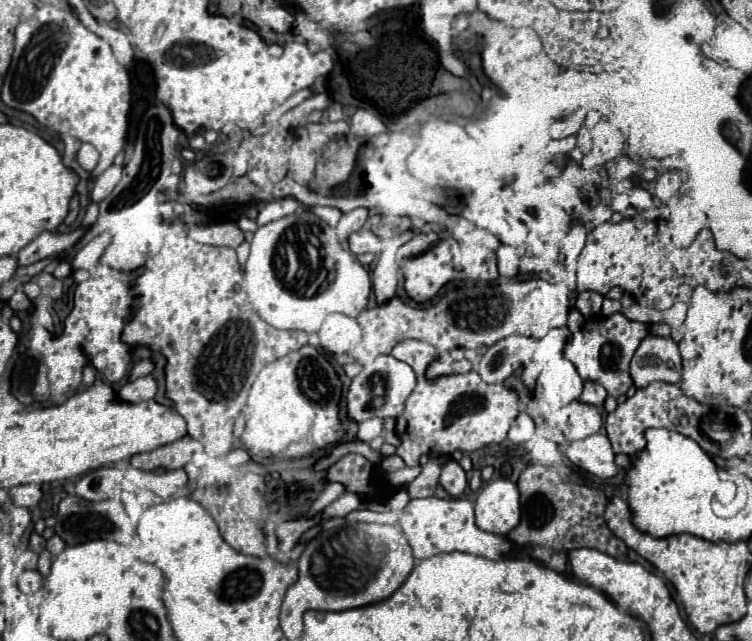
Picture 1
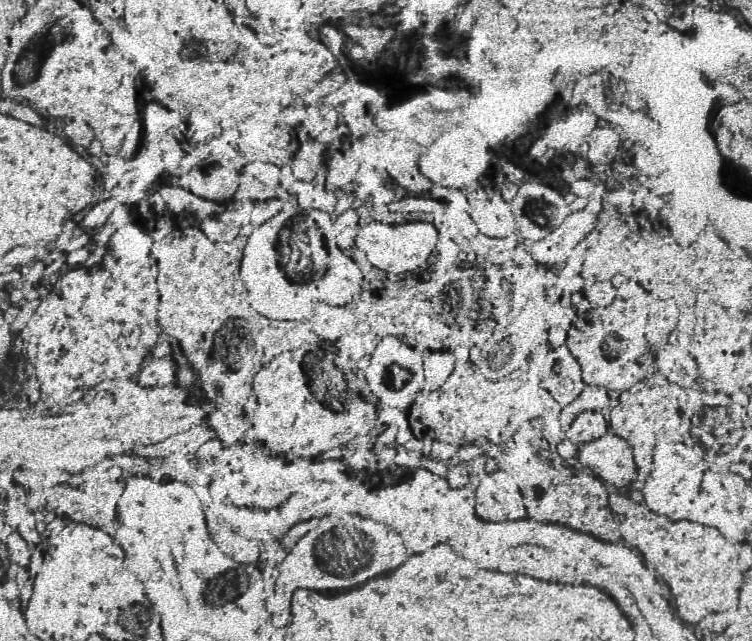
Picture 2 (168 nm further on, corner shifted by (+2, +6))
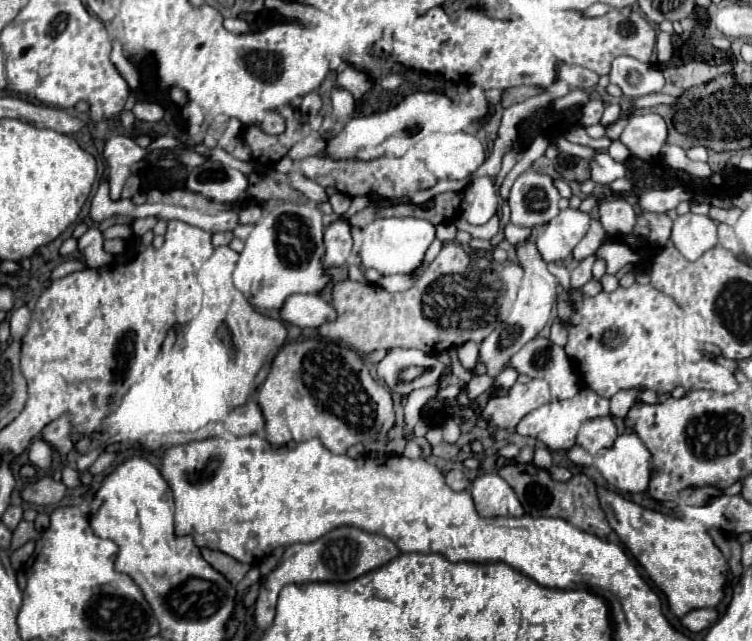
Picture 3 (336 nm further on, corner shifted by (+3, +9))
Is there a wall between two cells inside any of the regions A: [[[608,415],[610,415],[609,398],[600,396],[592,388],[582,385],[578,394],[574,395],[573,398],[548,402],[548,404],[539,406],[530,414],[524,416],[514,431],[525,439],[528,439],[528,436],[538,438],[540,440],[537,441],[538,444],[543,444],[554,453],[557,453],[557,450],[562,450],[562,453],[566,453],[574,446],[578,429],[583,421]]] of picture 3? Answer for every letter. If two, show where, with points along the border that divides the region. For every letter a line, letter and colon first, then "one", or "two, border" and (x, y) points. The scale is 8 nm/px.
A: one

